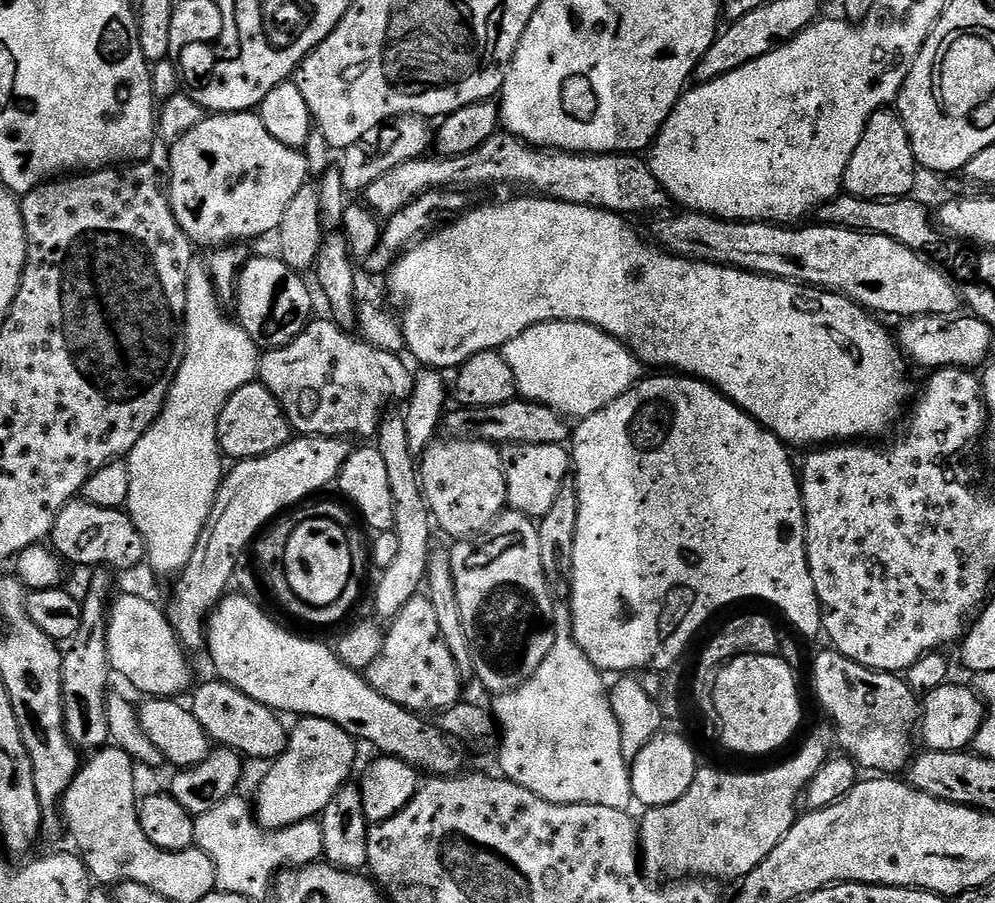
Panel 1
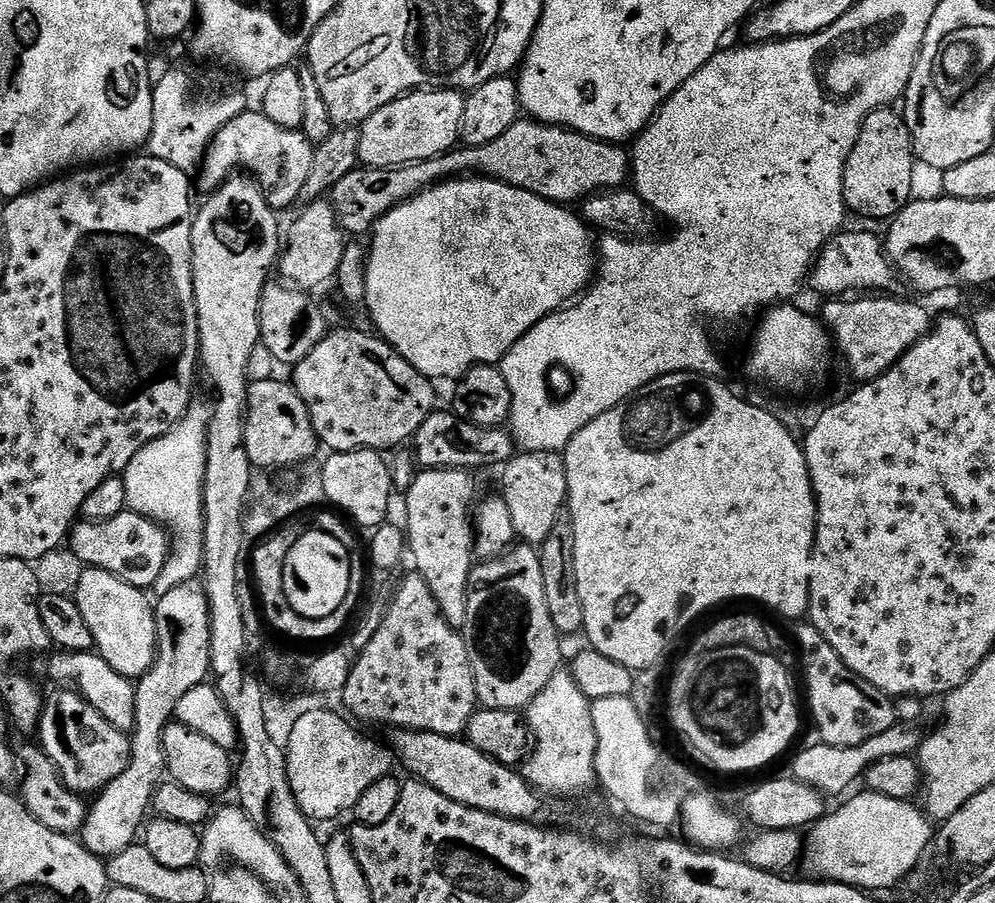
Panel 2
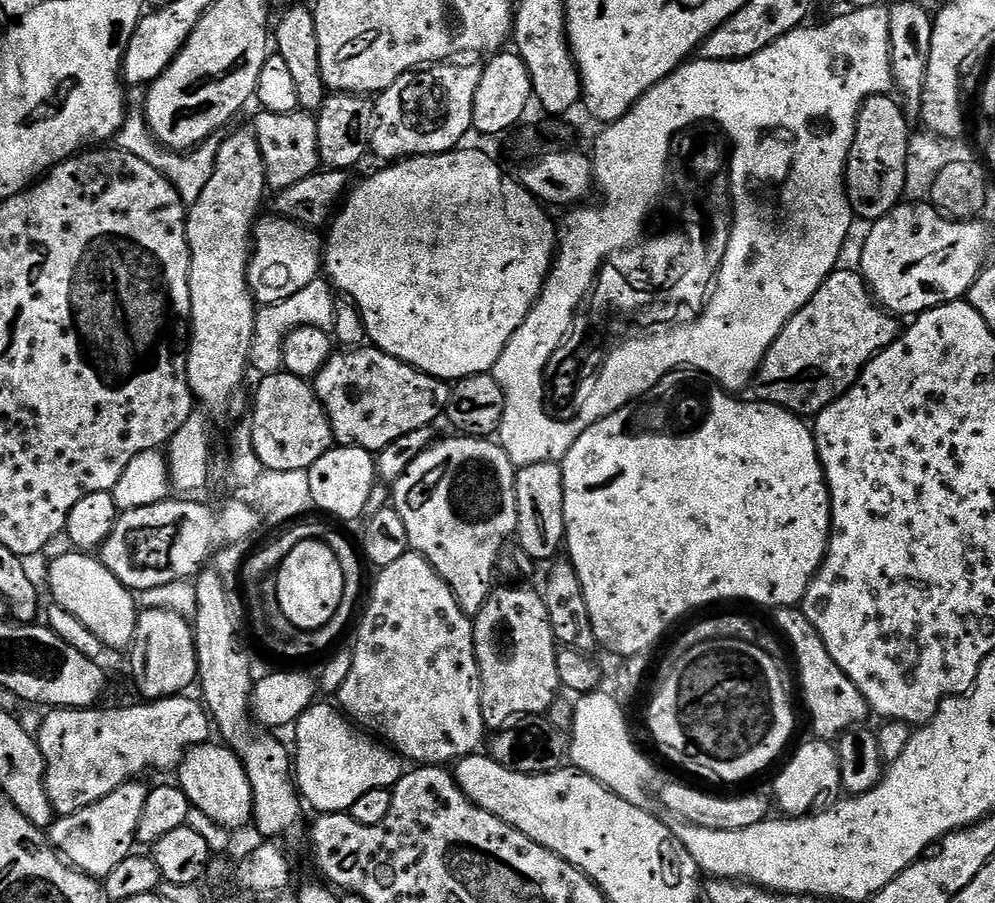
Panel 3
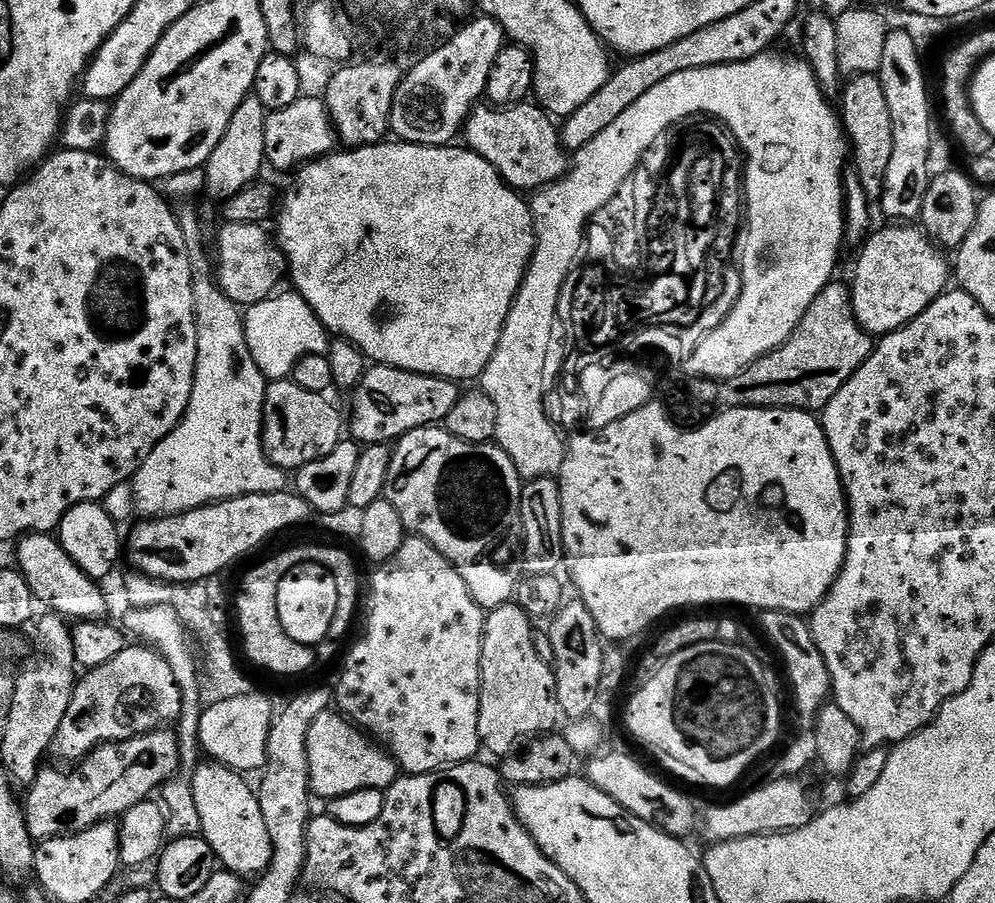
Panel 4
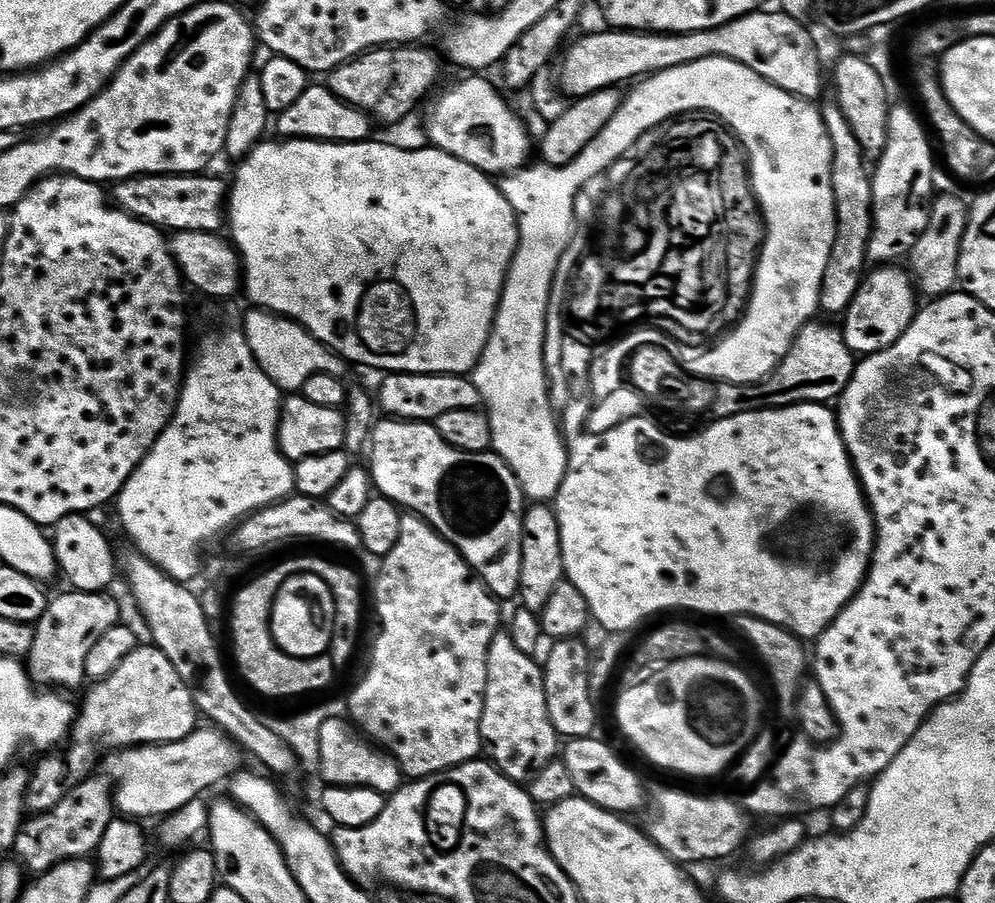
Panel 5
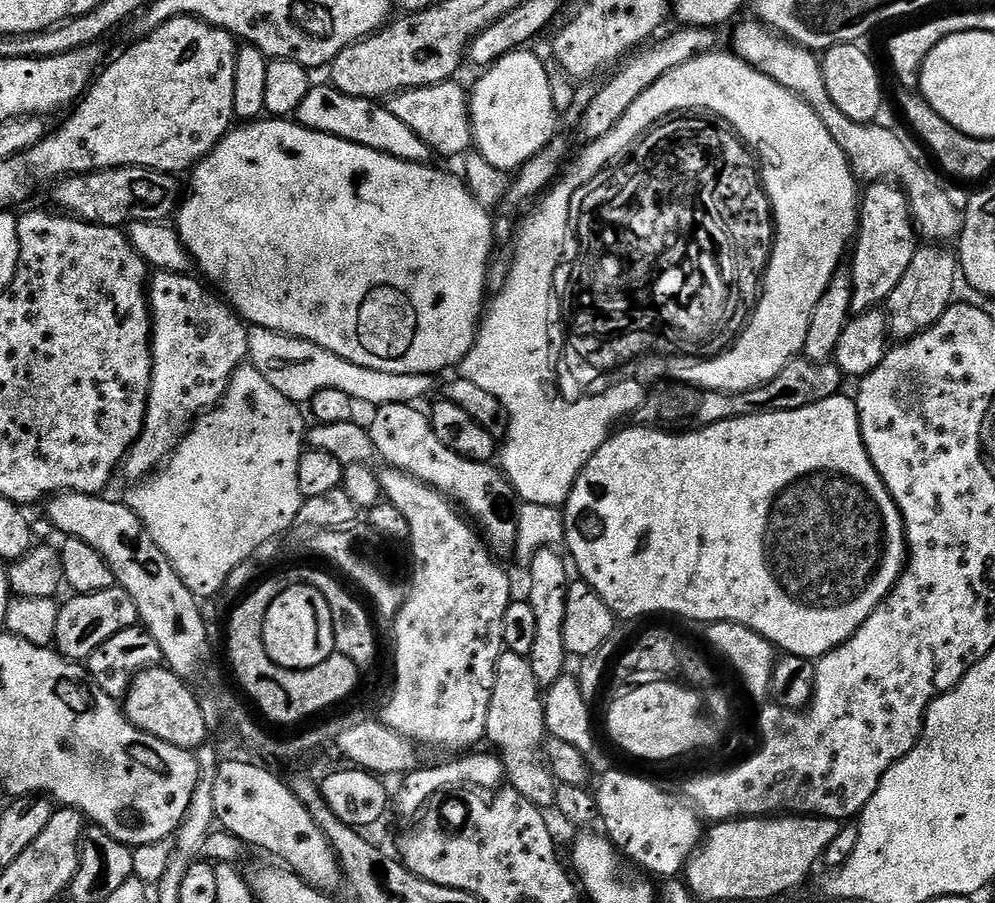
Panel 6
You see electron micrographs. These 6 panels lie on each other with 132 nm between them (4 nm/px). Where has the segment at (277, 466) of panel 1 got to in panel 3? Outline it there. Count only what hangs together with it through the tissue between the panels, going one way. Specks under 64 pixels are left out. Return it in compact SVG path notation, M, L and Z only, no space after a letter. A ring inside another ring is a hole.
M145 608L136 617L136 633L130 645L132 652L132 676L136 679L136 688L145 701L161 700L167 696L179 696L189 691L188 687L198 680L196 671L196 637L189 617L174 614L172 610ZM129 782L118 786L118 790L114 790L106 798L86 806L80 812L53 819L51 828L46 832L52 847L80 872L93 878L108 876L122 861L133 855L132 844L137 843L138 818L142 818L142 806L146 806L146 798L150 791L149 785L140 783L144 782Z

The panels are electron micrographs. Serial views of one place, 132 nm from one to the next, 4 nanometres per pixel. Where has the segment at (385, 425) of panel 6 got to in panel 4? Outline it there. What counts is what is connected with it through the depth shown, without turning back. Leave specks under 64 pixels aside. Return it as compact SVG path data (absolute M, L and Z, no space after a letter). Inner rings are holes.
M429 426L407 432L395 441L388 461L388 486L386 499L402 518L405 529L413 536L420 536L442 558L446 558L462 574L466 590L478 602L478 606L490 613L498 606L509 603L515 597L518 576L508 568L496 564L496 552L508 552L512 543L521 535L520 511L525 481L518 474L514 462L499 444L471 444L445 432L443 427Z

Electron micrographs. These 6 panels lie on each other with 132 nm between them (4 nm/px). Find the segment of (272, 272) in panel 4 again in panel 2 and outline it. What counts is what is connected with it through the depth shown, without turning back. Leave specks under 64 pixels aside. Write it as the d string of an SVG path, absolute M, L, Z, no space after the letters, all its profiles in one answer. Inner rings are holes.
M329 199L309 201L300 216L286 232L286 243L278 260L278 272L287 283L303 291L313 291L327 281L333 281L347 246L346 234Z

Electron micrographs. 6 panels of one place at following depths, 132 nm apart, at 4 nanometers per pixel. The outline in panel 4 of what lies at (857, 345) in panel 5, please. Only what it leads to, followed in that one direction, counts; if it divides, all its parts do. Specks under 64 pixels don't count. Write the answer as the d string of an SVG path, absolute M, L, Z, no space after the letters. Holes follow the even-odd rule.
M888 226L892 228L884 228L879 232L879 230L873 231L869 235L868 239L864 241L862 247L859 249L860 257L856 260L856 273L853 274L852 280L850 279L850 287L852 290L852 305L854 306L854 314L856 315L856 320L858 323L865 328L873 337L883 338L890 332L897 332L899 328L903 328L904 325L911 322L914 318L918 318L918 314L922 314L927 310L935 300L943 296L946 289L950 284L950 260L948 260L943 251L937 245L933 244L931 240L928 239L928 233L921 230L916 226Z

